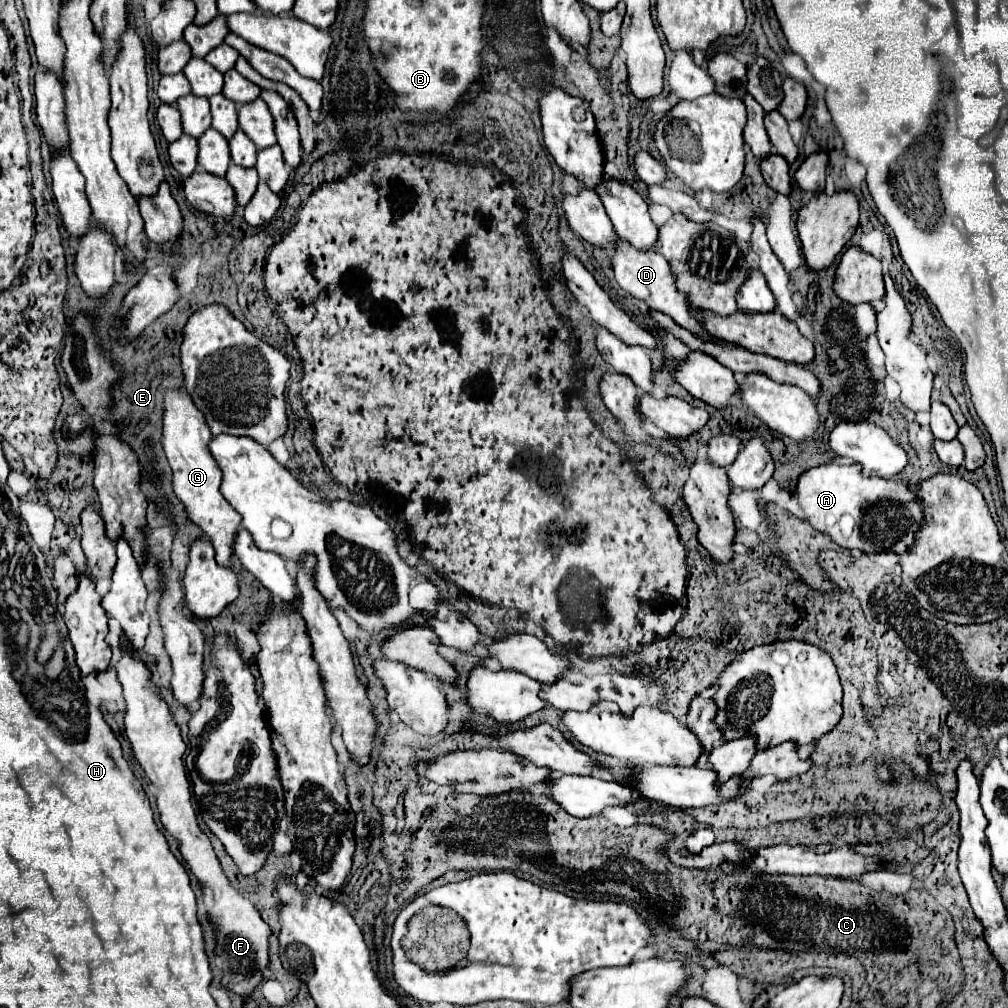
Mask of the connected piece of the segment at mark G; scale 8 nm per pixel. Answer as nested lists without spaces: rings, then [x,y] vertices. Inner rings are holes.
[[[180,388],[176,392],[166,392],[164,400],[166,400],[166,412],[164,412],[162,446],[168,456],[172,476],[174,476],[172,490],[178,496],[178,500],[184,504],[188,520],[194,522],[196,526],[200,526],[204,536],[210,538],[210,542],[216,550],[216,562],[220,562],[220,566],[232,568],[234,542],[236,542],[236,534],[240,530],[240,514],[220,494],[222,470],[208,448],[208,444],[212,440],[210,428],[202,416],[202,412],[198,412],[198,408],[190,402],[188,392],[184,388]]]

